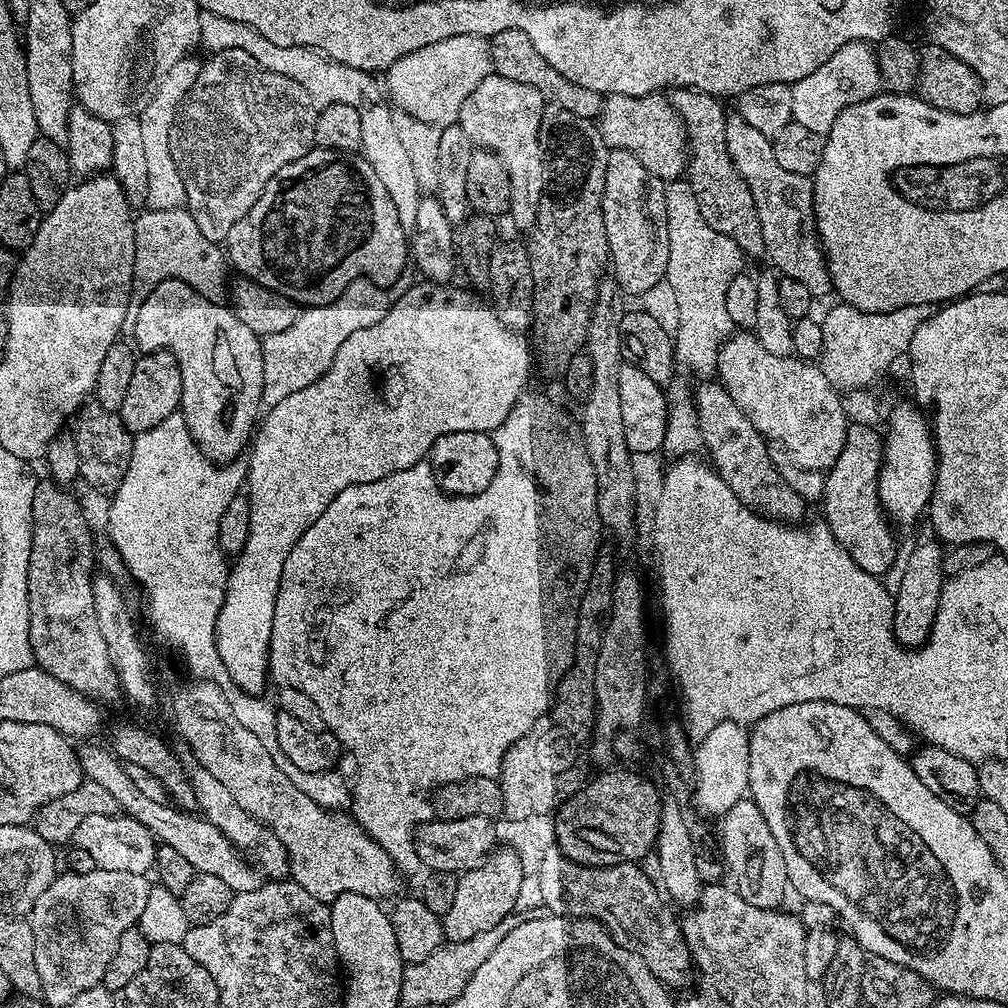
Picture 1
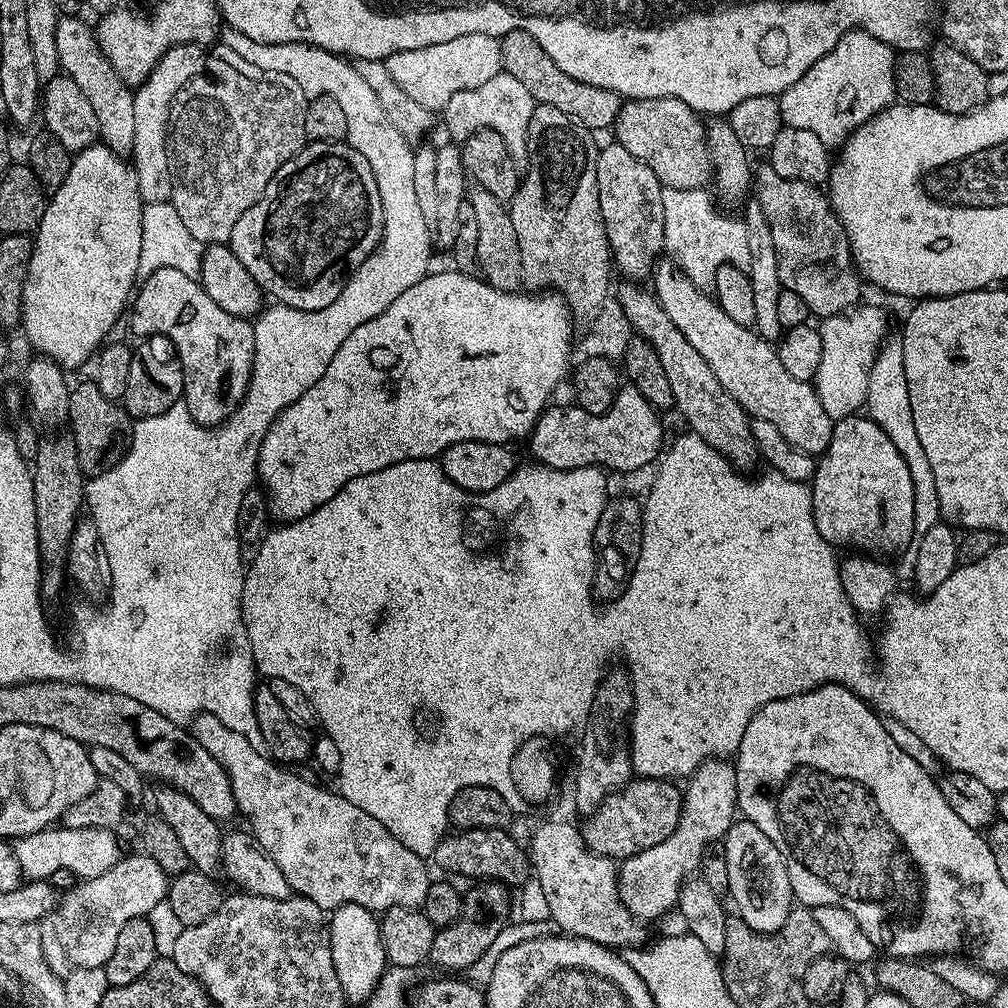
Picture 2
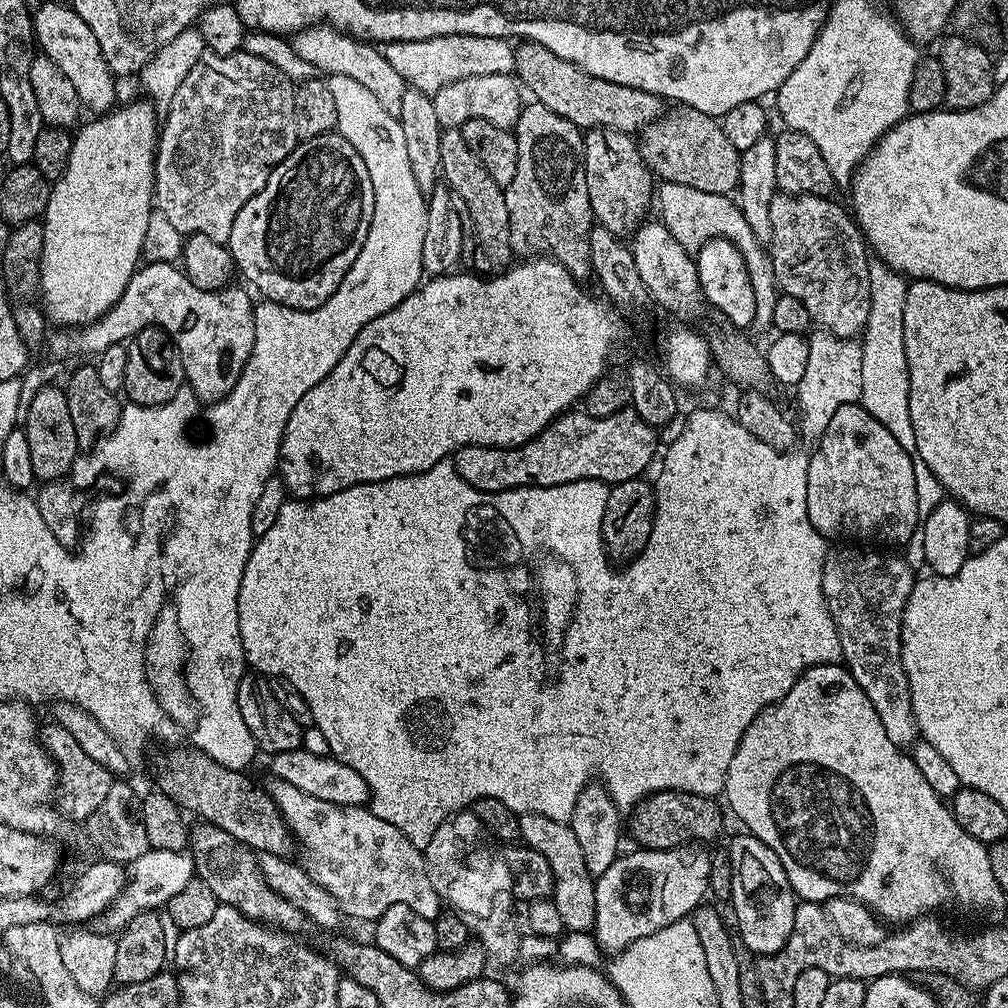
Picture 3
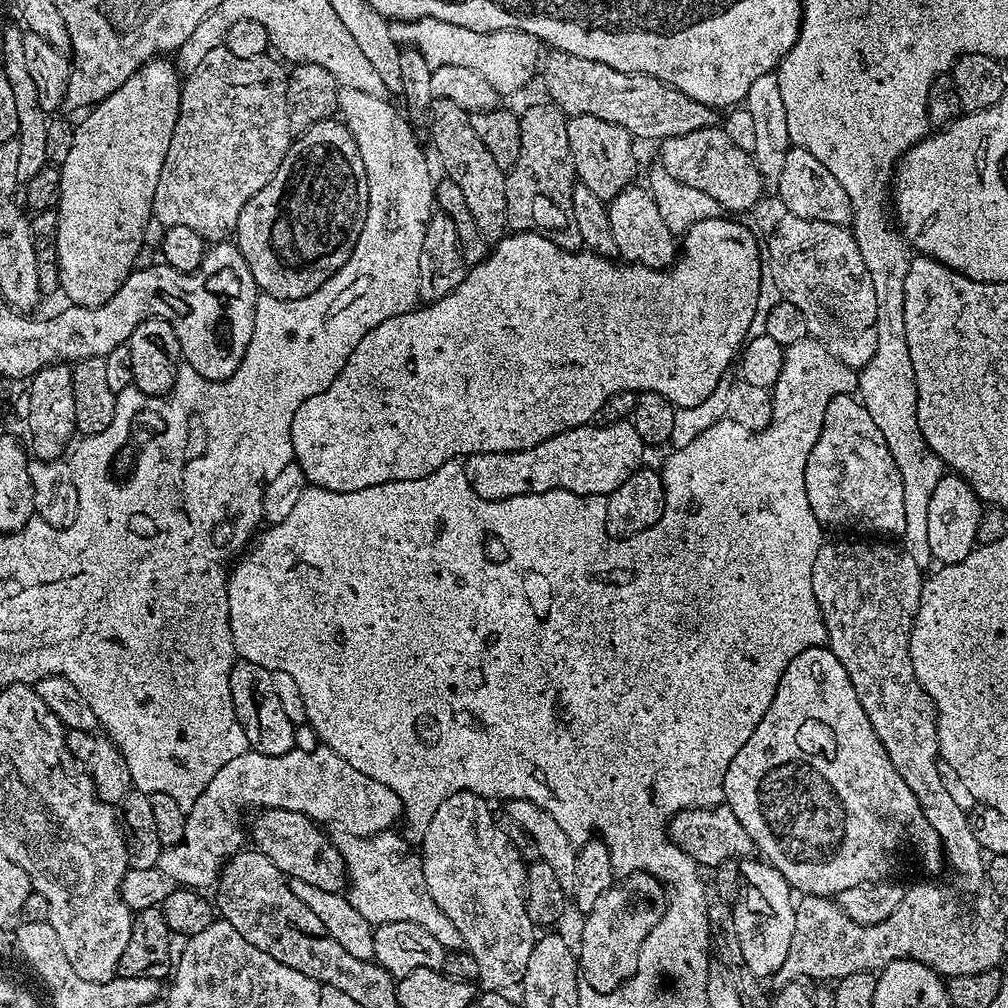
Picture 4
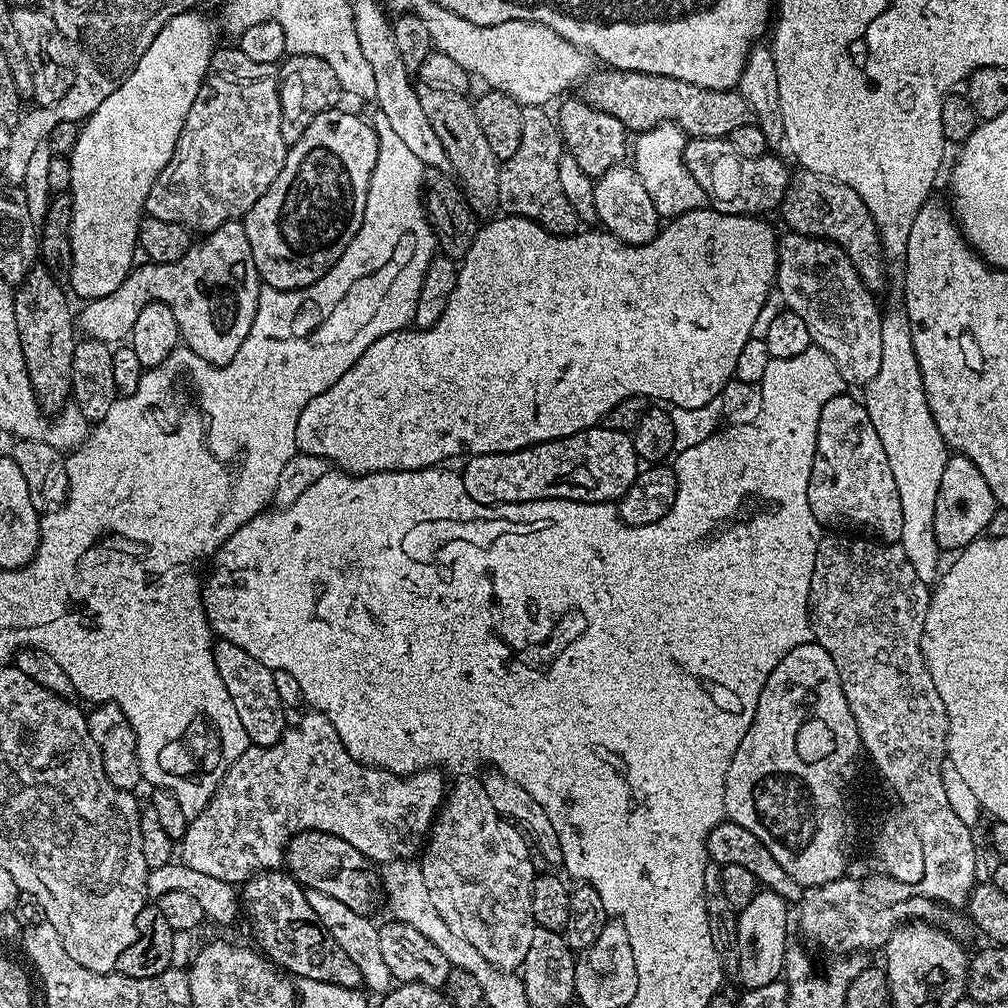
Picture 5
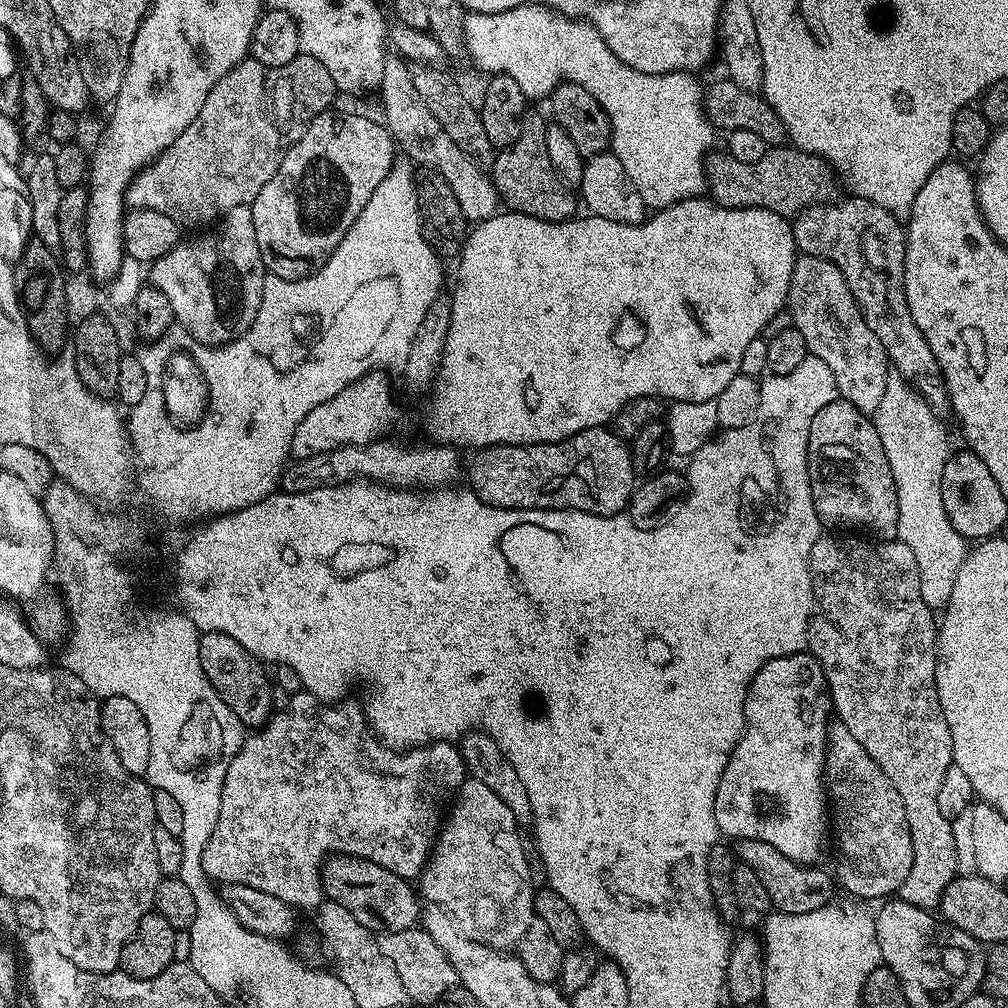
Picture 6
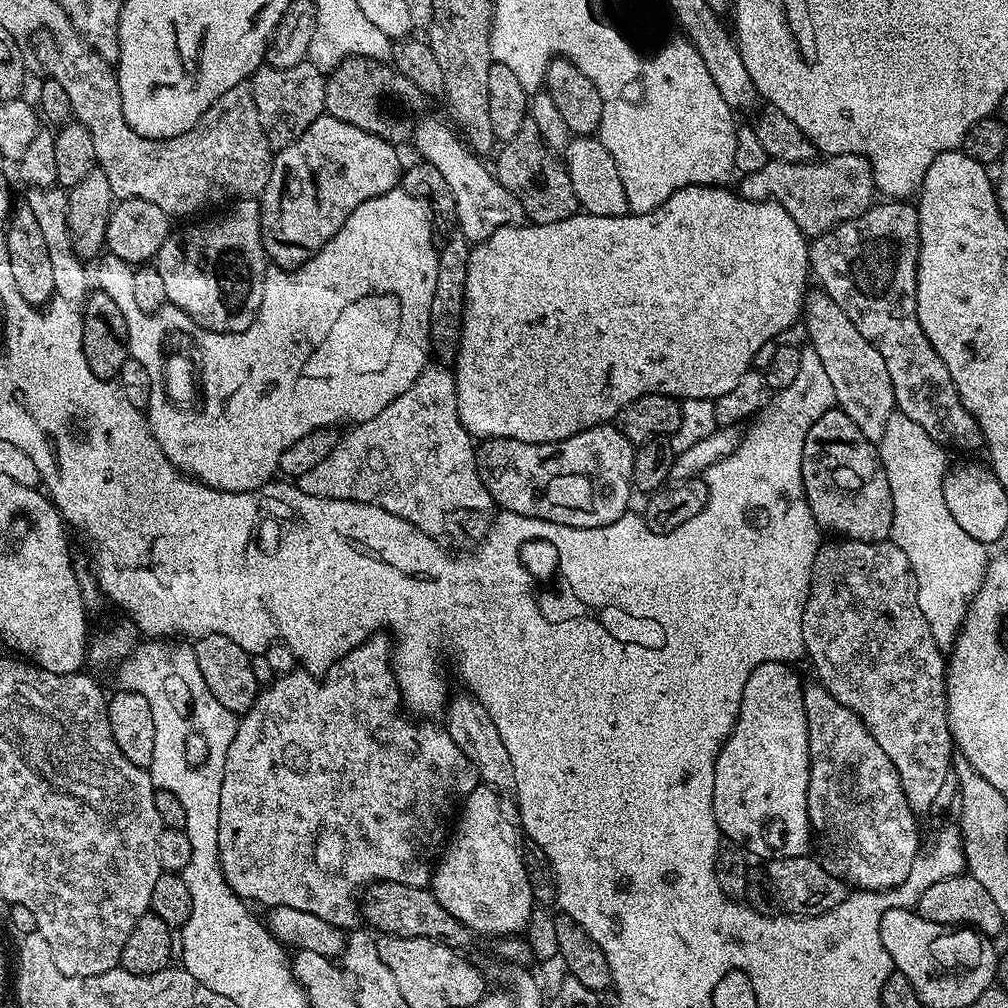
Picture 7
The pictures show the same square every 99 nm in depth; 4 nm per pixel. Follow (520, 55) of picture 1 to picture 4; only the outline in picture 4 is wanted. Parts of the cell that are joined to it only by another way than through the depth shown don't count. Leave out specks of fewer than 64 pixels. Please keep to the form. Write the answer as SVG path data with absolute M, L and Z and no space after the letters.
M559 50L545 51L538 65L538 76L544 79L544 88L548 91L547 99L561 112L568 116L593 116L602 118L602 122L614 122L614 126L622 126L622 130L629 132L637 141L663 142L669 136L681 136L694 130L713 127L718 120L717 109L702 102L694 102L694 98L682 94L682 90L674 86L663 84L658 78L614 70L614 66L594 62L590 58L578 58L578 54L566 54Z

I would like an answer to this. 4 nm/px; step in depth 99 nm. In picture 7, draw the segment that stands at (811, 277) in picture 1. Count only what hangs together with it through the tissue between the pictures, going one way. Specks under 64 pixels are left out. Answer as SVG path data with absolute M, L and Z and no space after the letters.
M812 290L807 293L802 313L802 324L808 327L807 343L822 358L826 374L834 385L836 404L866 434L866 438L879 442L886 434L886 422L890 422L893 412L897 411L894 398L894 386L890 382L890 370L886 370L886 358L862 333L858 326L846 318L842 306L834 302L823 290Z

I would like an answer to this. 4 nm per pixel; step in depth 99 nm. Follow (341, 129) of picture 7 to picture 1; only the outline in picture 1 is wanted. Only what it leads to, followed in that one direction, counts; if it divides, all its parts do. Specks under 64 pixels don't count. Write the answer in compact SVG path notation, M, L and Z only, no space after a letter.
M313 147L311 152L304 157L298 158L293 164L284 166L282 170L271 178L266 190L263 190L262 196L258 202L251 206L244 218L239 218L230 230L226 241L226 256L237 268L239 275L246 280L253 280L262 286L266 286L271 292L282 294L290 298L295 304L301 306L315 306L317 304L329 304L334 302L350 286L350 282L375 277L375 272L393 272L400 276L404 272L404 267L410 264L410 236L406 231L406 225L400 221L398 210L394 210L394 202L390 202L390 194L386 194L386 186L382 186L378 174L374 174L374 169L370 167L370 162L366 162L363 155L353 154L351 152L335 152L329 148Z

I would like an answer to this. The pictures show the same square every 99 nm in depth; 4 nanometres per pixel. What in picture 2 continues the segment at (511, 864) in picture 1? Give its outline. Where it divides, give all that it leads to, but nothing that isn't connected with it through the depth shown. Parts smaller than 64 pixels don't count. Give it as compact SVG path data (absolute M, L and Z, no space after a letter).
M484 882L479 886L481 888L472 897L470 895L467 897L466 911L460 919L455 920L450 926L439 929L430 946L428 960L436 963L440 968L445 968L448 971L445 973L467 973L468 968L474 966L474 962L478 962L478 958L482 958L482 954L486 954L486 950L490 950L494 938L498 938L498 934L509 919L509 889L499 882Z

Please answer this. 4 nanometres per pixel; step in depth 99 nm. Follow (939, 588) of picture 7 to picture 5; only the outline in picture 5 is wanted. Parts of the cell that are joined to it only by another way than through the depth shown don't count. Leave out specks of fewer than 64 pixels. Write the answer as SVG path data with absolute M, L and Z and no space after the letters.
M899 303L890 305L883 313L882 366L878 366L878 374L874 374L874 378L863 392L864 409L870 414L870 422L874 422L874 430L878 430L878 439L882 442L882 450L886 450L886 462L890 462L890 474L894 474L894 483L898 486L898 498L902 502L902 538L898 543L906 550L906 558L910 558L914 574L918 574L918 578L926 582L935 581L942 568L942 563L940 564L942 549L935 541L934 510L938 486L941 485L942 472L950 457L950 449L942 434L938 434L938 425L930 414L922 382L922 370L918 366L918 358L912 345L910 322L906 310Z

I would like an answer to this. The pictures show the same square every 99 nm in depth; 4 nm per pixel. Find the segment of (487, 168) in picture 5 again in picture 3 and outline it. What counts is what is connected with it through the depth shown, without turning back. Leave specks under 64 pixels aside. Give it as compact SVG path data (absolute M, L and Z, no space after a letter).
M459 128L443 129L441 144L440 172L443 183L451 188L457 201L464 200L472 232L476 235L476 249L472 252L472 264L476 268L473 269L480 274L503 274L514 263L514 253L510 246L510 214L506 214L504 189L498 186L498 182L494 182L494 178L490 178L476 150L466 146L466 138L462 138Z

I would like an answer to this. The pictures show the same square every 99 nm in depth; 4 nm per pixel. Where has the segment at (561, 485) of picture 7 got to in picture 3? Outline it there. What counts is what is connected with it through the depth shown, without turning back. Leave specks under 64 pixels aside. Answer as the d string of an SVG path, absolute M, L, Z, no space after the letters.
M631 406L606 418L594 418L583 410L569 410L552 423L547 424L530 442L518 445L517 448L487 448L471 444L454 453L454 463L458 474L470 486L480 492L505 492L511 488L549 488L566 482L579 480L598 480L605 485L621 484L645 475L648 463L657 459L657 429L651 428Z

